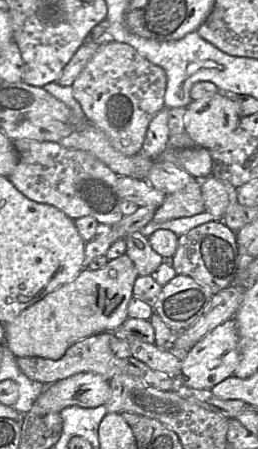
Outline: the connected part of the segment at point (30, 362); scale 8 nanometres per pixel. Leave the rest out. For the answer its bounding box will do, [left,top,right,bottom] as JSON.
[17,332,176,391]

